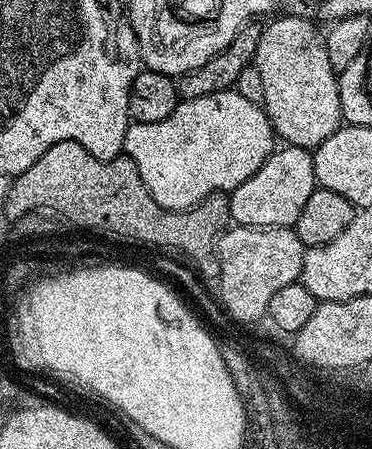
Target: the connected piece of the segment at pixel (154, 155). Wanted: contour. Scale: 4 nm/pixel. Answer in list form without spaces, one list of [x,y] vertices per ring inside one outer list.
[[[236,90],[219,94],[203,94],[203,98],[181,100],[175,110],[163,122],[147,122],[146,124],[130,123],[125,135],[124,155],[139,170],[139,178],[151,190],[151,198],[159,202],[159,206],[181,212],[185,208],[194,208],[201,200],[205,200],[213,192],[230,193],[239,187],[265,159],[275,151],[275,133],[269,115],[264,107],[255,102],[247,102],[243,94]]]

